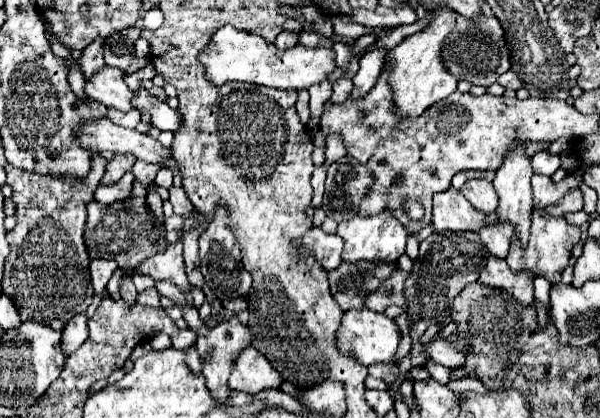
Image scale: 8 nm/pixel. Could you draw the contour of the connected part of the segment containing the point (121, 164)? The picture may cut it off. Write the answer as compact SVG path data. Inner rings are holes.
M114 153L114 157L106 165L106 173L102 177L102 183L104 185L116 183L128 169L132 169L134 161L136 161L136 157L130 157L128 153Z

